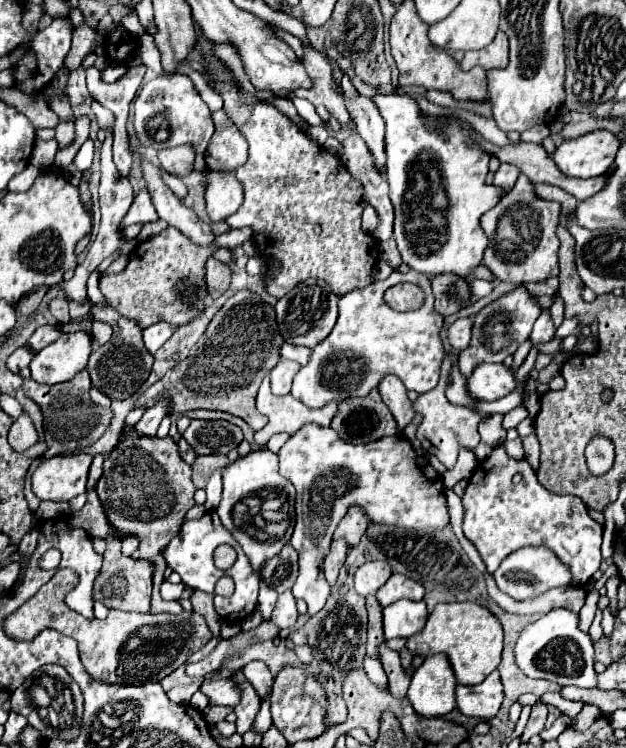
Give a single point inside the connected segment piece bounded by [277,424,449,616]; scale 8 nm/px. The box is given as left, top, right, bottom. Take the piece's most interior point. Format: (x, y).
(396, 486)

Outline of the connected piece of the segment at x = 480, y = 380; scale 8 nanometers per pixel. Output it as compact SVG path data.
M481 364L473 370L471 378L467 380L467 388L477 400L491 402L511 394L517 388L517 376L511 366Z

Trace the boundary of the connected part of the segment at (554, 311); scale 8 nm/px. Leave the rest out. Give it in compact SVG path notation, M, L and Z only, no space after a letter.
M557 292L557 296L553 296L553 304L551 304L551 316L553 316L555 326L561 326L561 322L563 322L563 308L565 308L565 302L563 302L561 294Z

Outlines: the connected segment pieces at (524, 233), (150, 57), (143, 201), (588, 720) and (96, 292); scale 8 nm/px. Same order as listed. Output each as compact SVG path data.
M519 174L513 190L503 196L503 200L491 208L491 212L483 214L481 228L489 238L489 246L485 250L483 262L501 282L539 282L551 276L559 276L557 250L559 240L555 236L559 224L561 204L553 200L539 198L535 194L533 182Z
M144 33L138 38L138 53L147 67L158 74L163 74L161 55L152 35Z
M139 190L139 194L135 196L135 202L133 202L133 214L127 214L123 218L123 226L129 226L129 224L135 224L135 222L153 222L157 220L157 212L151 204L151 196L147 194L147 190Z
M587 704L587 706L585 706L585 708L571 720L571 728L583 732L583 730L587 730L587 728L599 718L599 714L601 714L601 710L599 710L597 706Z
M93 270L93 272L91 272L91 276L89 276L89 280L87 280L87 296L89 296L91 302L103 304L105 298L103 298L103 294L101 294L101 290L99 290L99 276L101 276L99 270Z

